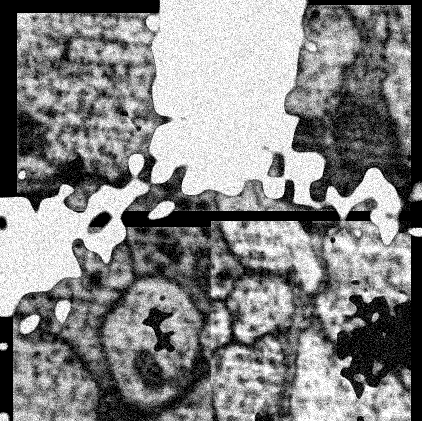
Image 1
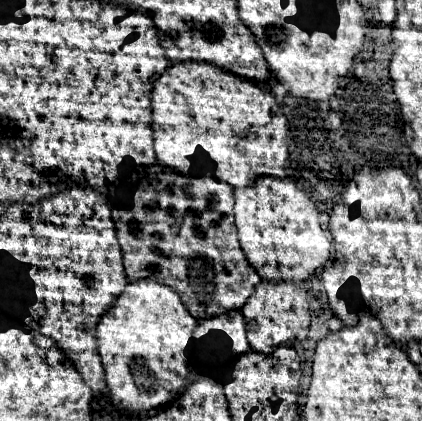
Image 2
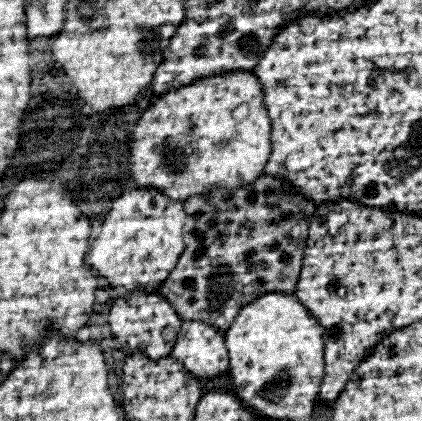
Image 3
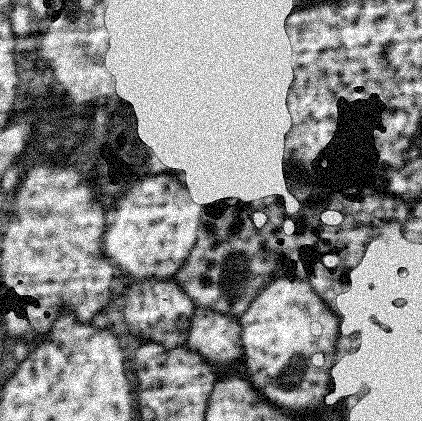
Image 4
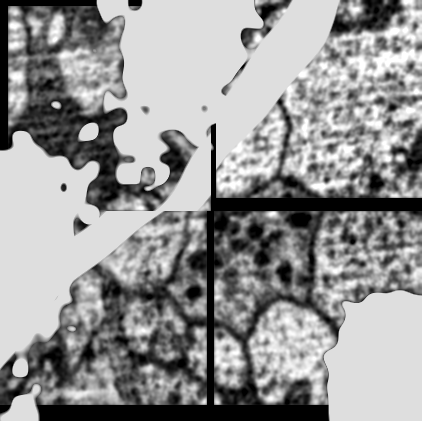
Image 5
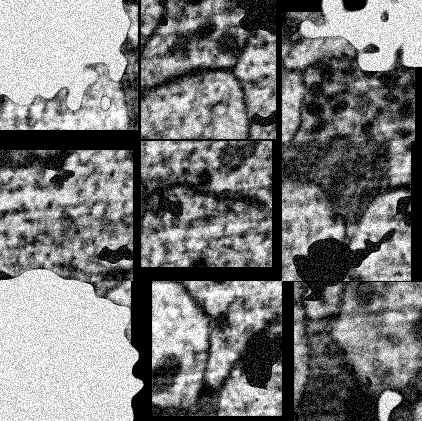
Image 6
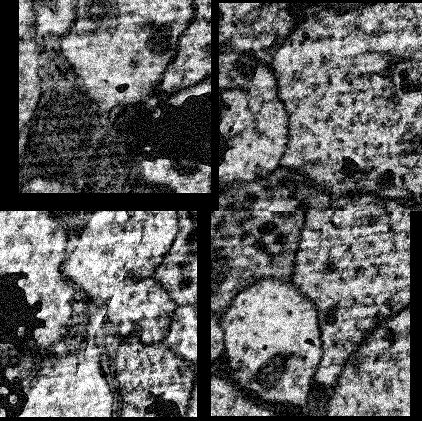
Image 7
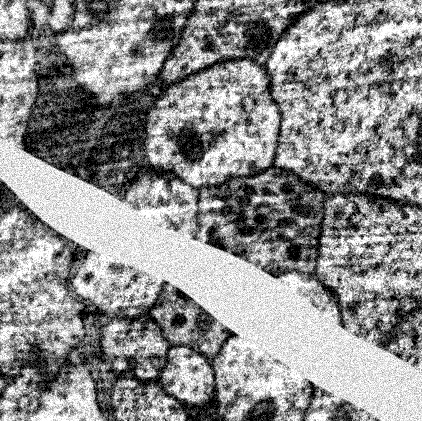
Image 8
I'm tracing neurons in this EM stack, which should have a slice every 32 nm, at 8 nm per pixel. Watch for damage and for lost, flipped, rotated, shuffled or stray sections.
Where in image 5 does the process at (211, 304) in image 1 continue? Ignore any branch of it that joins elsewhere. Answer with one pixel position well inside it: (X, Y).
(222, 357)

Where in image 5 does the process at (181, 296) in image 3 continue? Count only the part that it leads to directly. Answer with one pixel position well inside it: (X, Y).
(254, 241)

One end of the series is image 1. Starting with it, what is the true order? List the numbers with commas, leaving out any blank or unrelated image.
1, 2, 4, 6, 3, 7, 8, 5

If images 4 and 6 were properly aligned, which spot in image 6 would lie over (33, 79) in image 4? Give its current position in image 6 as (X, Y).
(325, 358)

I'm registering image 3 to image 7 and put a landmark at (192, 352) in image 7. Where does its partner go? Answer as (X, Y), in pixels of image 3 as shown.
(198, 370)

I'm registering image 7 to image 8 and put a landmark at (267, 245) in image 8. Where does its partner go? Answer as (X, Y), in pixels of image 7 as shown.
(245, 255)

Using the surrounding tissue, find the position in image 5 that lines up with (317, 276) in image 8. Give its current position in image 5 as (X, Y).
(312, 299)

